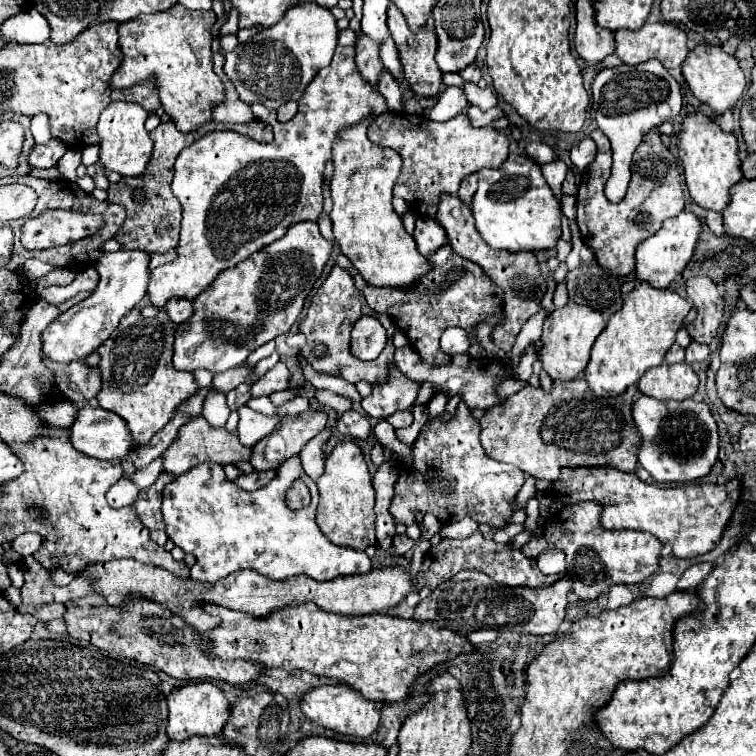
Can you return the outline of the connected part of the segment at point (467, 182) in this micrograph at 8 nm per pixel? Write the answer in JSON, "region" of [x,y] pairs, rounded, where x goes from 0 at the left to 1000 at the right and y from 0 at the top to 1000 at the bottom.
{"region":[[[620,231],[620,237],[612,237],[612,239],[610,239],[610,247],[607,247],[607,253],[604,253],[604,261],[607,261],[612,269],[623,271],[623,263],[626,263],[628,253],[631,253],[631,231]]]}

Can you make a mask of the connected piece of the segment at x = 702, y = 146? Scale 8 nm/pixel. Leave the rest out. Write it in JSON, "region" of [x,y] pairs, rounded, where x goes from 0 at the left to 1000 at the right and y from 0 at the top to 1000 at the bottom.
{"region":[[[914,149],[906,155],[898,176],[898,213],[903,216],[906,239],[914,255],[914,263],[930,274],[954,282],[964,271],[964,253],[983,237],[978,192],[970,176],[954,173],[954,168],[933,155],[930,149]]]}

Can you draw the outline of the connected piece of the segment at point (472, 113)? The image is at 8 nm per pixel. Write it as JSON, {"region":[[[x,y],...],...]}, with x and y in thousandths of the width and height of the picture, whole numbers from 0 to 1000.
{"region":[[[620,139],[618,155],[620,155],[620,160],[623,160],[626,168],[644,168],[644,165],[649,165],[649,160],[655,160],[657,155],[665,155],[665,147],[663,147],[660,142],[652,142],[652,144],[647,144],[647,147],[639,149],[634,142]]]}

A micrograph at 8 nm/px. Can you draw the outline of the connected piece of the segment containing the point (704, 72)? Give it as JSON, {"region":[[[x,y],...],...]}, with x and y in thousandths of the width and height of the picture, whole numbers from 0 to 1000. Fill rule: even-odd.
{"region":[[[922,60],[903,83],[903,102],[911,112],[911,118],[917,120],[917,126],[925,134],[930,134],[933,139],[938,139],[946,147],[946,152],[956,152],[962,144],[967,144],[978,134],[978,128],[988,112],[975,78],[964,70],[959,70],[948,60]]]}

